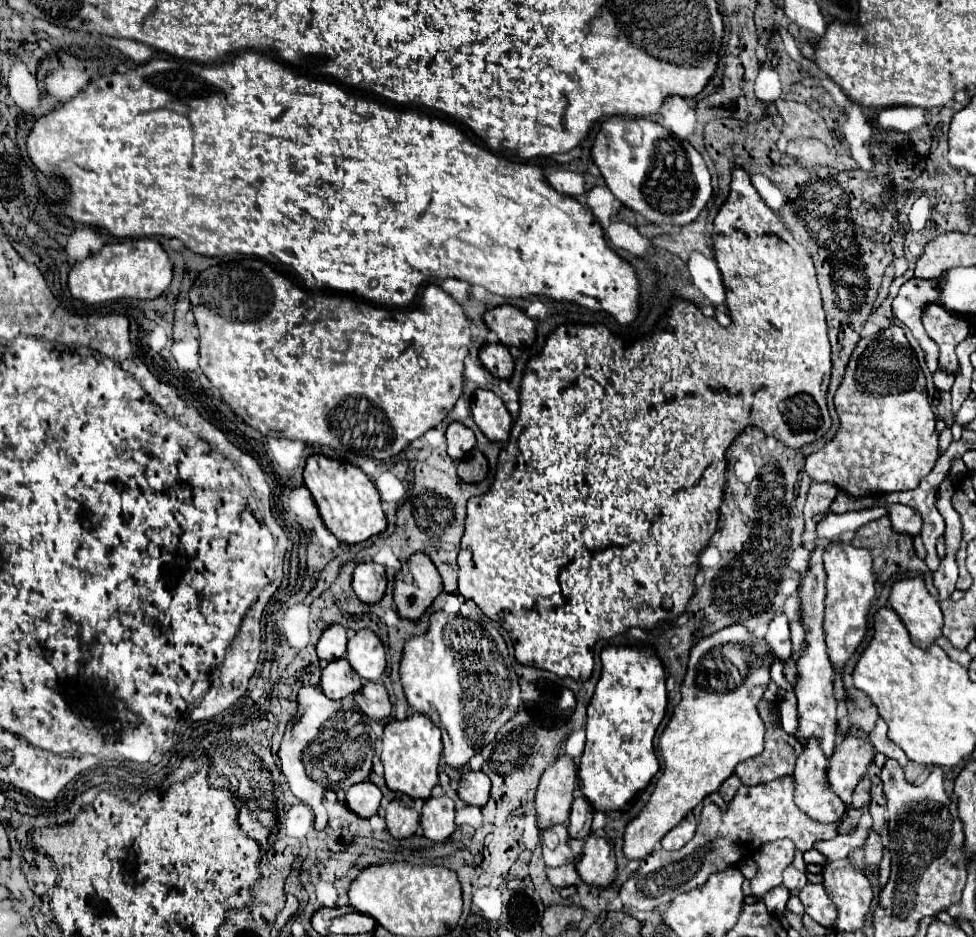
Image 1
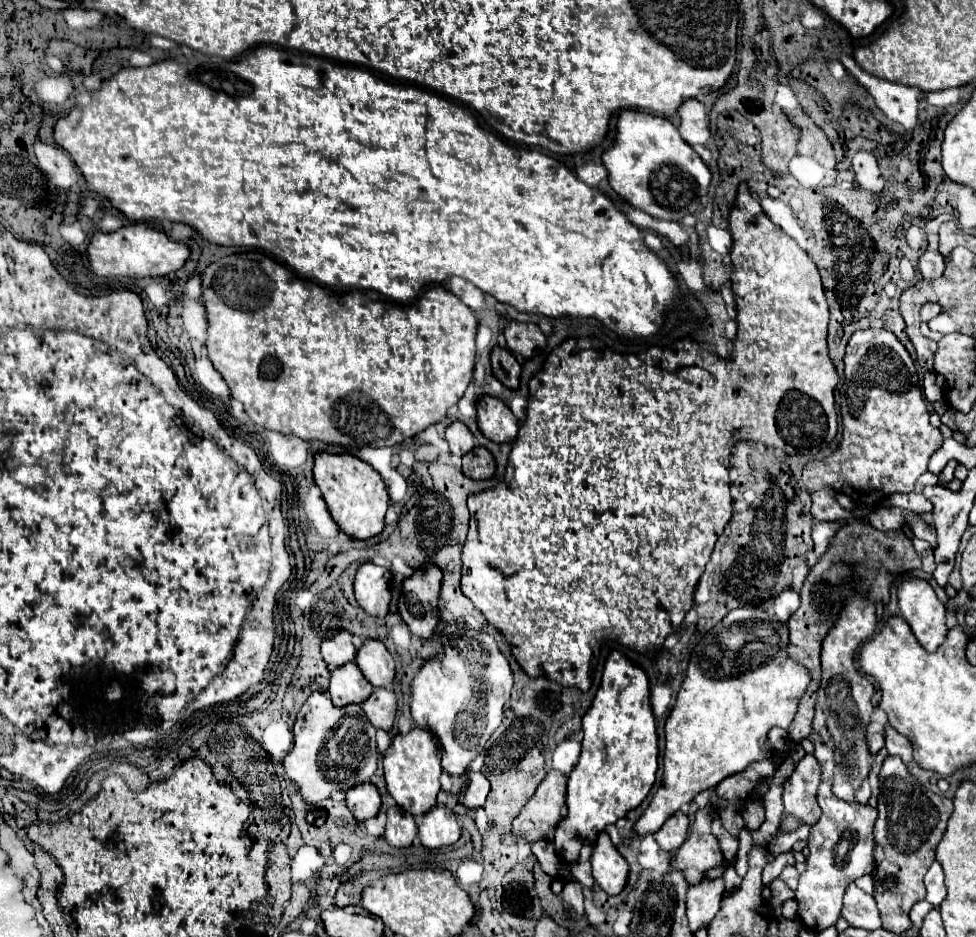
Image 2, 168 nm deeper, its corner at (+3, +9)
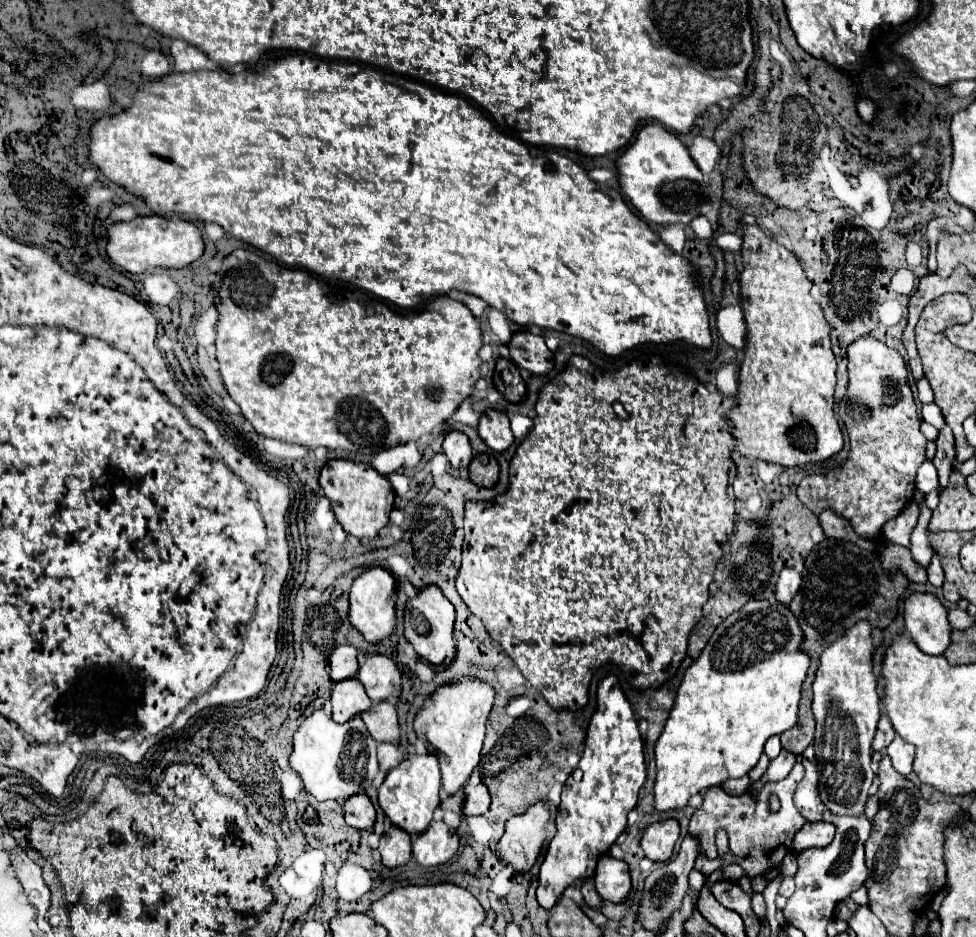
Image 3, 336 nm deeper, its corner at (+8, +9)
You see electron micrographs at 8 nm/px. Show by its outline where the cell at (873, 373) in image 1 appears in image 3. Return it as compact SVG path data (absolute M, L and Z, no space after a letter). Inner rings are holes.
M867 334L857 338L853 344L849 344L847 358L849 358L849 364L847 364L849 386L845 396L839 402L839 416L851 440L849 456L843 466L833 468L827 474L805 476L799 482L797 496L813 514L821 514L823 508L833 508L837 514L841 514L851 522L853 530L859 536L875 540L881 534L881 526L889 518L895 518L905 508L905 504L911 502L915 492L915 472L925 462L927 438L919 430L921 420L913 402L911 388L907 384L909 372L905 368L903 356L897 350L889 348L887 344Z

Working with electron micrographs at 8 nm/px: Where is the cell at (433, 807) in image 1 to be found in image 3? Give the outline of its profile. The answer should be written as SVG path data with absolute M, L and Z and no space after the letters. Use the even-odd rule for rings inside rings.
M433 820L421 836L413 840L413 856L423 866L437 866L447 862L459 848L457 832L443 820Z

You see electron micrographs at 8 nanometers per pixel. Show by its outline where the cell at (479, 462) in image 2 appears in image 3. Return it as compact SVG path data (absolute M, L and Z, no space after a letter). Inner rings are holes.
M487 452L475 454L475 458L469 464L469 480L475 482L477 486L491 488L497 482L497 478L499 478L497 460Z

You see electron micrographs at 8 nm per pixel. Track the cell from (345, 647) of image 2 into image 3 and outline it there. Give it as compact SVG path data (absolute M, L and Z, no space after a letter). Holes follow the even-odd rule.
M341 644L329 654L329 666L331 666L331 680L339 682L345 678L353 678L359 670L357 664L357 650L351 644Z

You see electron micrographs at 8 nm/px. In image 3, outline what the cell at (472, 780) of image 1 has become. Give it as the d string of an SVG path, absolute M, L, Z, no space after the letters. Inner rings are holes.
M481 782L477 786L465 784L465 802L463 802L463 814L473 816L473 814L485 814L489 810L489 790Z

